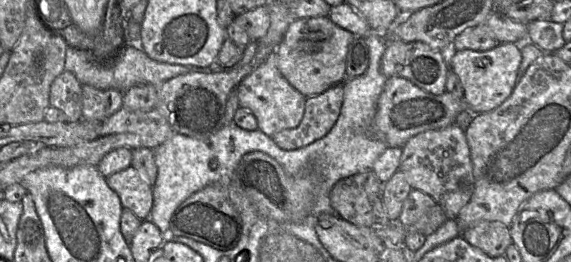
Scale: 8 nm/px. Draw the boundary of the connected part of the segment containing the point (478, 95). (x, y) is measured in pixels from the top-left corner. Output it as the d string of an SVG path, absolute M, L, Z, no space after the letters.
M510 42L500 43L487 51L451 50L448 55L449 68L457 74L463 87L466 107L474 114L497 108L511 95L517 84L521 61L521 43Z

